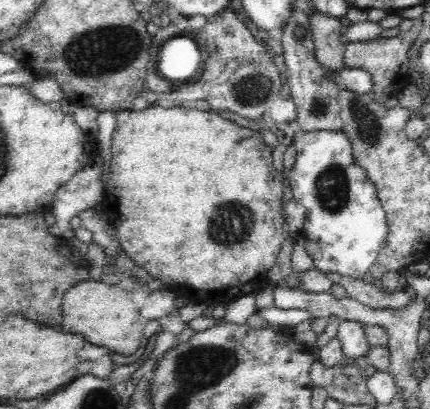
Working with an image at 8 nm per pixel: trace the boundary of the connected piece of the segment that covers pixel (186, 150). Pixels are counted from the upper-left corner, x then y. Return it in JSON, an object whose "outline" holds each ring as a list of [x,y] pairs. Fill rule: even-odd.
{"outline":[[[150,106],[146,112],[132,112],[132,110],[120,110],[116,112],[117,118],[117,126],[116,130],[113,134],[112,139],[112,162],[110,162],[110,174],[109,174],[109,186],[108,190],[110,192],[110,200],[106,198],[106,202],[114,202],[114,206],[112,206],[112,210],[116,210],[114,214],[116,214],[116,222],[114,222],[114,231],[116,231],[116,237],[118,237],[120,246],[125,250],[127,256],[132,260],[136,266],[143,268],[147,273],[149,273],[156,281],[159,283],[160,287],[166,288],[169,291],[172,291],[175,296],[180,296],[181,298],[188,299],[192,298],[200,298],[200,300],[213,300],[214,303],[222,302],[224,304],[229,303],[239,295],[256,295],[258,292],[261,292],[263,288],[266,288],[268,285],[267,274],[268,270],[276,264],[276,260],[278,260],[278,254],[280,254],[280,250],[282,250],[282,243],[284,242],[284,234],[285,228],[284,219],[282,214],[282,183],[280,183],[280,175],[276,167],[272,165],[273,159],[271,156],[271,147],[269,147],[264,141],[262,137],[260,137],[260,133],[258,130],[255,131],[253,129],[249,129],[246,127],[240,127],[238,124],[220,117],[218,113],[215,111],[209,110],[208,112],[202,110],[184,110],[184,108],[160,108],[159,106]]]}

